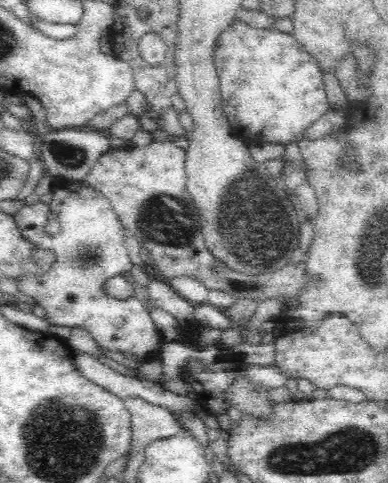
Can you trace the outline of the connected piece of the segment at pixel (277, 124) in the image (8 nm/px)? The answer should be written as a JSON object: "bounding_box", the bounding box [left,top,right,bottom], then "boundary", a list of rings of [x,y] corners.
{"bounding_box":[215,21,329,145],"boundary":[[[243,21],[231,23],[217,39],[215,65],[219,73],[219,89],[223,99],[223,111],[231,123],[235,139],[251,145],[297,145],[309,125],[319,121],[329,111],[329,101],[323,87],[323,73],[319,61],[311,57],[303,45],[289,33],[255,29]]]}

